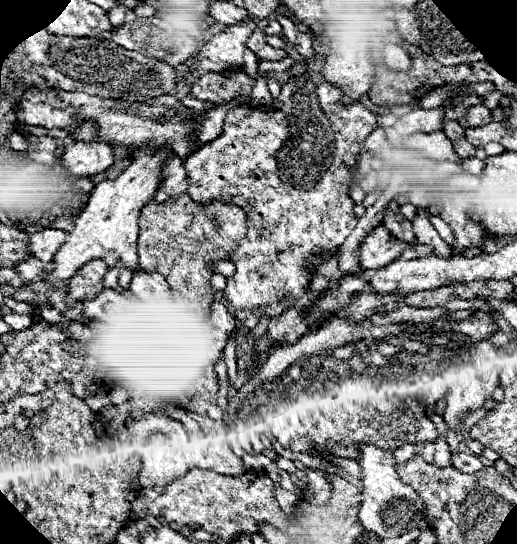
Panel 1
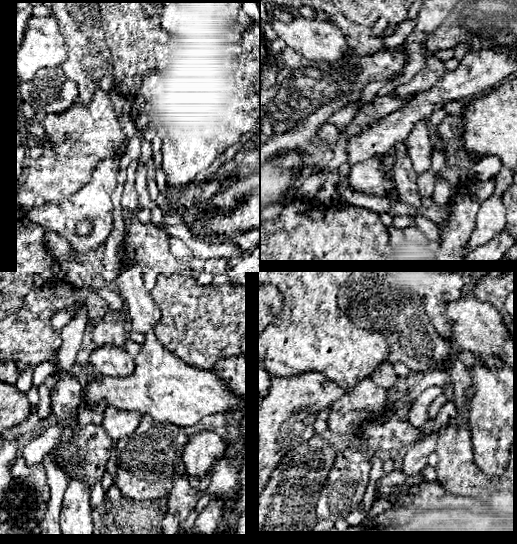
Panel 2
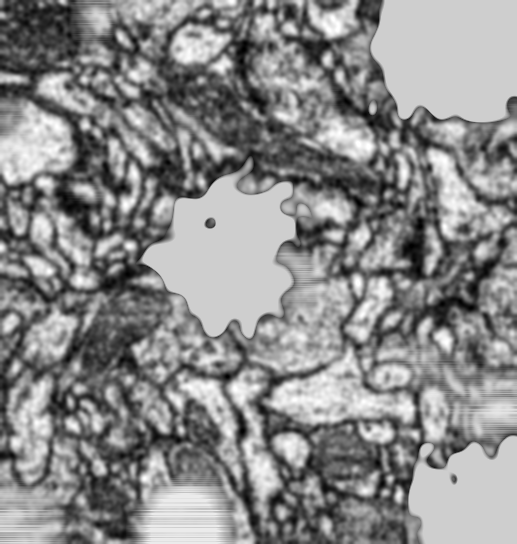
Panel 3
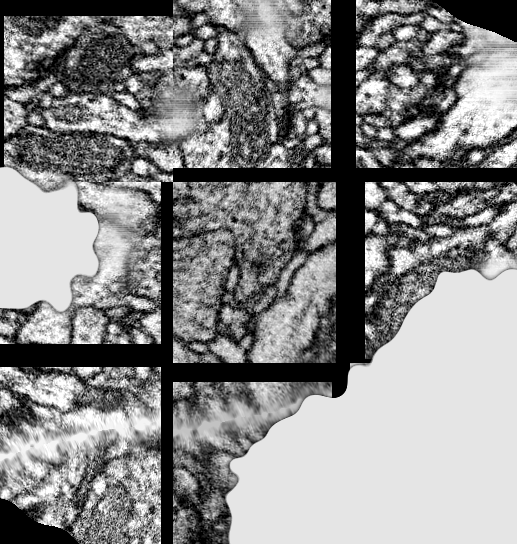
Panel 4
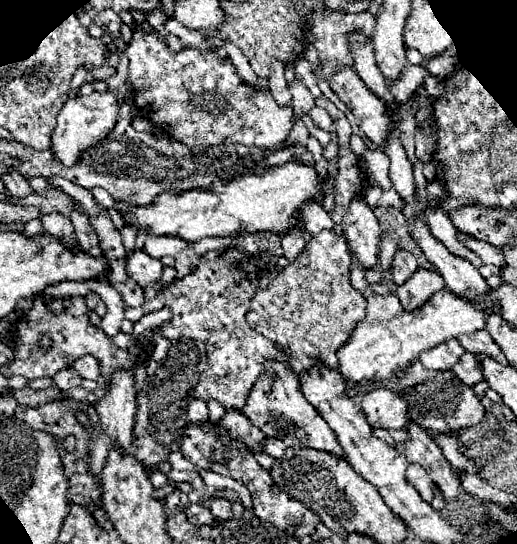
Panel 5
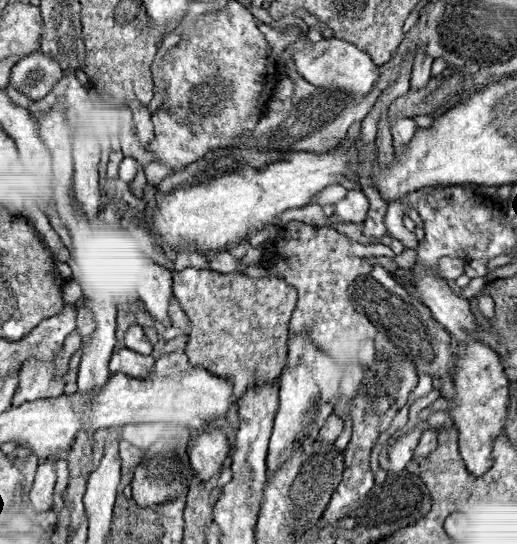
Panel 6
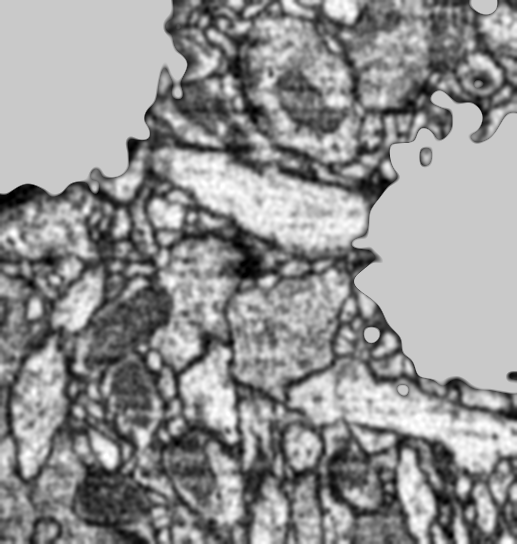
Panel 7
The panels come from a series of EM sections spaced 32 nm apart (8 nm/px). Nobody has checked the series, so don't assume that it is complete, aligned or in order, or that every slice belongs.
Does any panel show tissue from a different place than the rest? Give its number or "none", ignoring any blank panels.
none

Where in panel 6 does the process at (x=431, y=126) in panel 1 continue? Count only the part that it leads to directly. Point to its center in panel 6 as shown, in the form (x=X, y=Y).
(x=477, y=269)

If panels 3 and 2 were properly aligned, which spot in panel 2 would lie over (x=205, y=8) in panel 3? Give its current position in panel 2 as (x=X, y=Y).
(x=308, y=6)

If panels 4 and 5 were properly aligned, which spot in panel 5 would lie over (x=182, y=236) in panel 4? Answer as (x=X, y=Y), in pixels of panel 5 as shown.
(x=285, y=347)

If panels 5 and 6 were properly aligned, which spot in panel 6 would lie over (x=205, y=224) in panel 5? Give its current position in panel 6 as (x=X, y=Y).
(x=281, y=197)

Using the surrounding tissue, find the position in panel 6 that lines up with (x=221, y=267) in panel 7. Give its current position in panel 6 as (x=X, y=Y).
(x=299, y=255)

